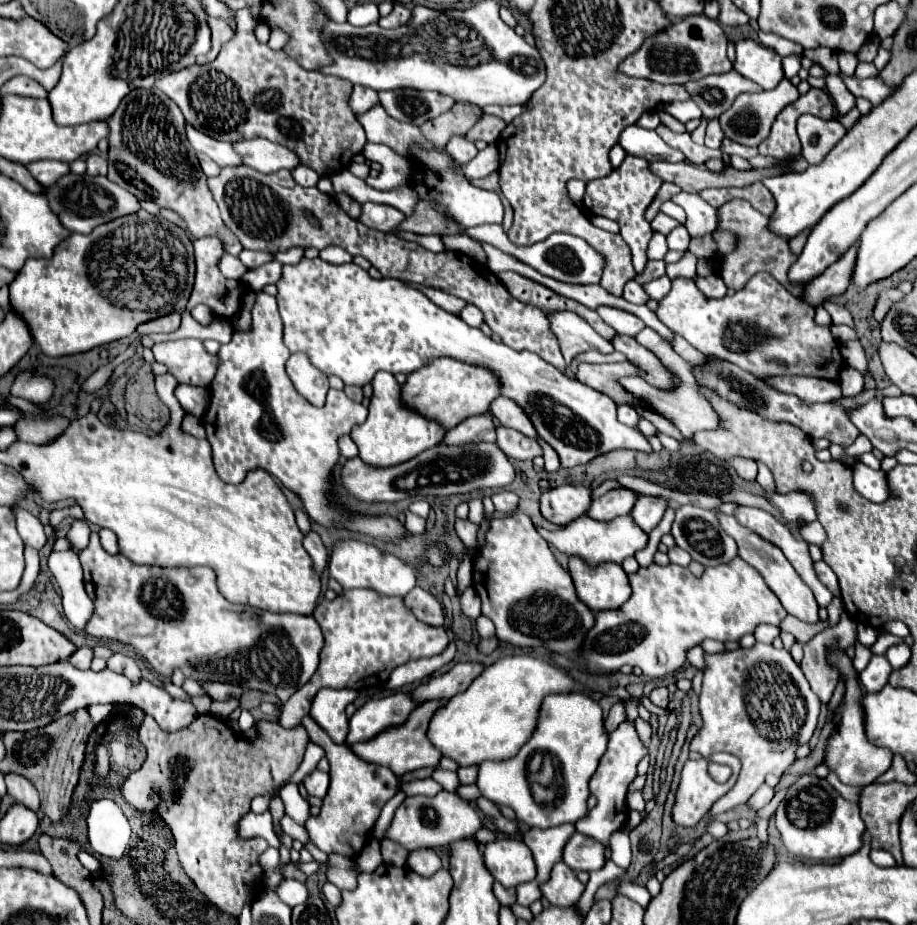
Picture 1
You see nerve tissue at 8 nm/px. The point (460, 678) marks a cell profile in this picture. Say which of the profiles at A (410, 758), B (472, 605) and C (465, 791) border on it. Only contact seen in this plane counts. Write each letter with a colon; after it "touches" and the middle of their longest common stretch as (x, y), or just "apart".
A: touches (432, 699)
B: apart
C: apart

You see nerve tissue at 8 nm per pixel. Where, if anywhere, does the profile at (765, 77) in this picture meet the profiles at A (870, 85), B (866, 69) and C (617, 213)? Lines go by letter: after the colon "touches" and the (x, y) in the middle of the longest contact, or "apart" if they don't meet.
A: apart
B: apart
C: apart

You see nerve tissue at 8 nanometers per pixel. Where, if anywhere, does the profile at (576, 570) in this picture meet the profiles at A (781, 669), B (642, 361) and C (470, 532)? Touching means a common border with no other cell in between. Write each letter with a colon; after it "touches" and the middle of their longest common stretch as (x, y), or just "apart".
A: apart
B: apart
C: apart

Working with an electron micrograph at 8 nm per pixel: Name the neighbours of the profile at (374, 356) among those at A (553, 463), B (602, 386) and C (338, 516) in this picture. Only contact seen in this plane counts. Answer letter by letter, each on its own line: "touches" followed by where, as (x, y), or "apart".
A: touches (554, 450)
B: touches (597, 391)
C: touches (282, 325)

